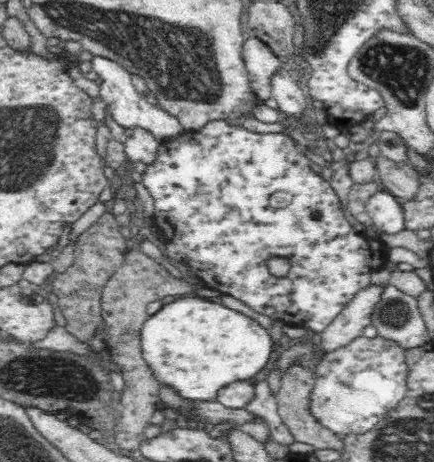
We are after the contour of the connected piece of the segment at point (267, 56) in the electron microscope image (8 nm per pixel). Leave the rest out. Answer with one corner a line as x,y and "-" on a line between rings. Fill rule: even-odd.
250,37
244,44
244,63
249,73
252,92
258,102
265,102
271,96
272,78
283,69
280,58
257,37

